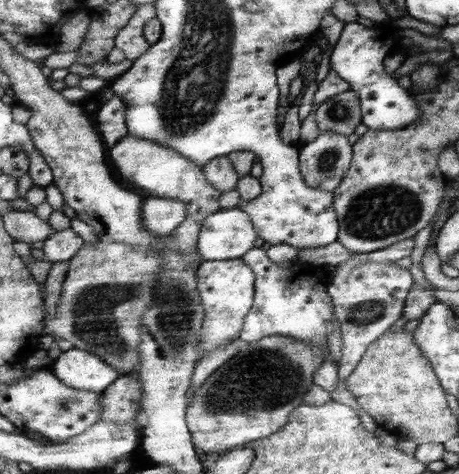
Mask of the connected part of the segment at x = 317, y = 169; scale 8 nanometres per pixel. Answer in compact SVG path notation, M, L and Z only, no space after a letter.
M329 131L319 133L312 141L303 144L300 151L300 169L305 182L315 189L335 191L343 182L347 170L352 167L354 159L354 144L351 144L347 135L341 132Z

